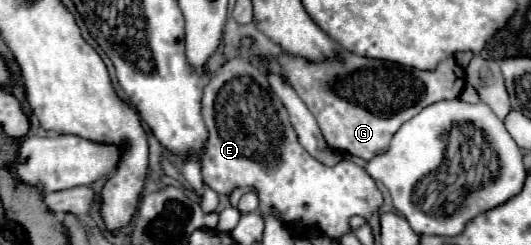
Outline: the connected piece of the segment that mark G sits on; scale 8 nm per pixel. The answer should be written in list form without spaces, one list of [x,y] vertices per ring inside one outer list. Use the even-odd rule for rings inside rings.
[[[347,50],[341,52],[339,60],[327,60],[323,64],[289,54],[279,56],[279,62],[293,90],[317,118],[327,144],[337,152],[347,152],[365,160],[387,152],[399,126],[425,106],[457,98],[465,88],[465,70],[455,58],[445,58],[435,70],[417,70],[395,62],[371,60]]]

